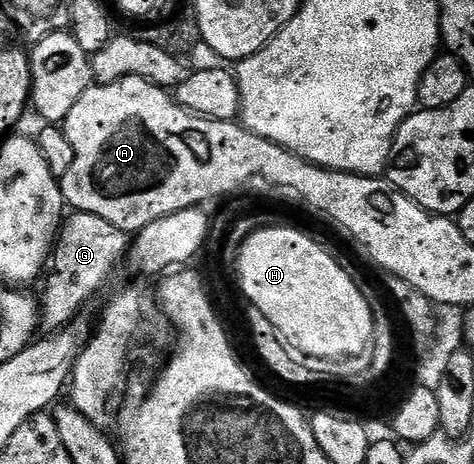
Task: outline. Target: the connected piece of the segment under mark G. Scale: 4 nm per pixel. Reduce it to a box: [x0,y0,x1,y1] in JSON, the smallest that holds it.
[39,211,131,330]

